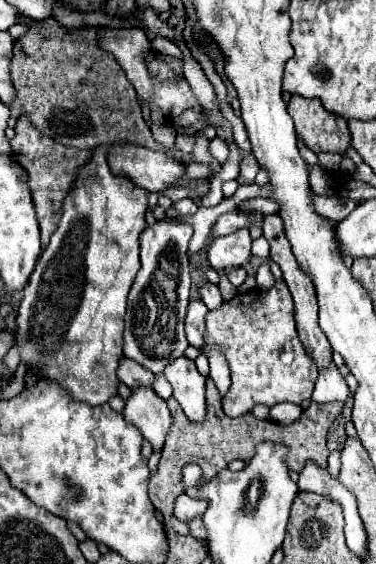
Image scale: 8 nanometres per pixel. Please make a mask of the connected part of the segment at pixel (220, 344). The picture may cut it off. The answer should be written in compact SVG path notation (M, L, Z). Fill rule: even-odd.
M276 280L276 284L266 292L256 288L246 294L236 294L230 302L224 302L218 310L208 312L202 352L208 352L212 348L220 350L226 356L232 372L232 384L222 398L224 414L236 418L250 412L258 404L264 406L274 406L278 402L302 404L302 400L310 398L310 356L298 338L294 324L292 296L282 280Z

